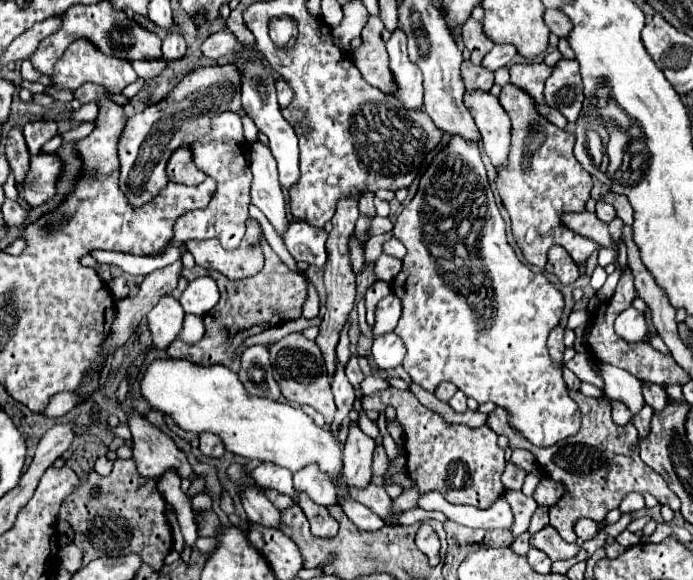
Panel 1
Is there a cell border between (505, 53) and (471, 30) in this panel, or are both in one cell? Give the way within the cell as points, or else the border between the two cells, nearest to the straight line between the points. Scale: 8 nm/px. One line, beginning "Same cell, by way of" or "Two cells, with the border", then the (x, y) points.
Two cells, with the border (480, 64), (481, 60), (486, 56), (486, 53), (488, 53), (488, 51), (490, 51), (490, 49), (492, 49), (492, 47), (494, 47), (495, 44)

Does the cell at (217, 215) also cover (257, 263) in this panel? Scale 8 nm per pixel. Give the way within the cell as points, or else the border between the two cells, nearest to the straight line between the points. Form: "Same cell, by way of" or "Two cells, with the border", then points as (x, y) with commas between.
Two cells, with the border (183, 245), (186, 241), (192, 239), (218, 240), (223, 248), (233, 251), (236, 247), (239, 247), (244, 238), (246, 223), (249, 217)

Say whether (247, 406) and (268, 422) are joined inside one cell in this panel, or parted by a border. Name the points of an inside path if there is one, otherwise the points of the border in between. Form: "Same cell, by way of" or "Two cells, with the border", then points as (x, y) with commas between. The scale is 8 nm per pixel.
Same cell, by way of (257, 413)

